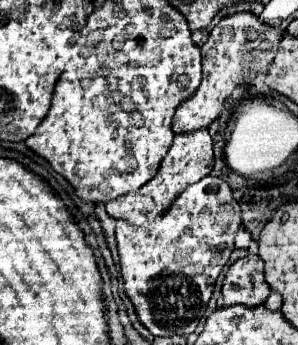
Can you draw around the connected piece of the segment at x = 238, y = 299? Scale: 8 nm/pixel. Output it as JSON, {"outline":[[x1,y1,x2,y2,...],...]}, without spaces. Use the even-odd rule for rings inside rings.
{"outline":[[244,256,234,266,230,266,222,286,226,308,232,304,262,306,268,294,270,288,264,278,264,264,258,256]]}

